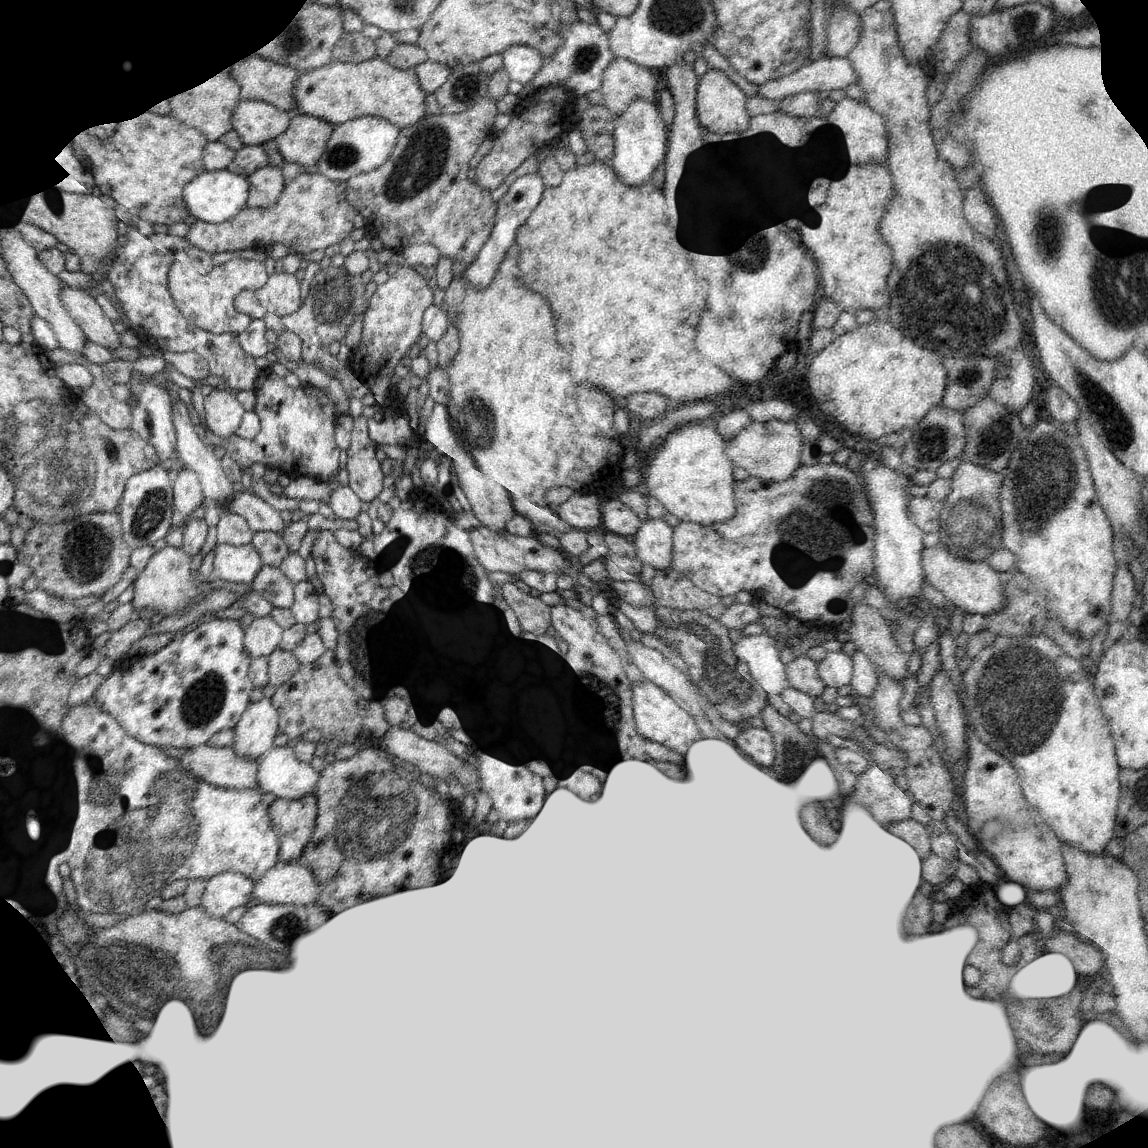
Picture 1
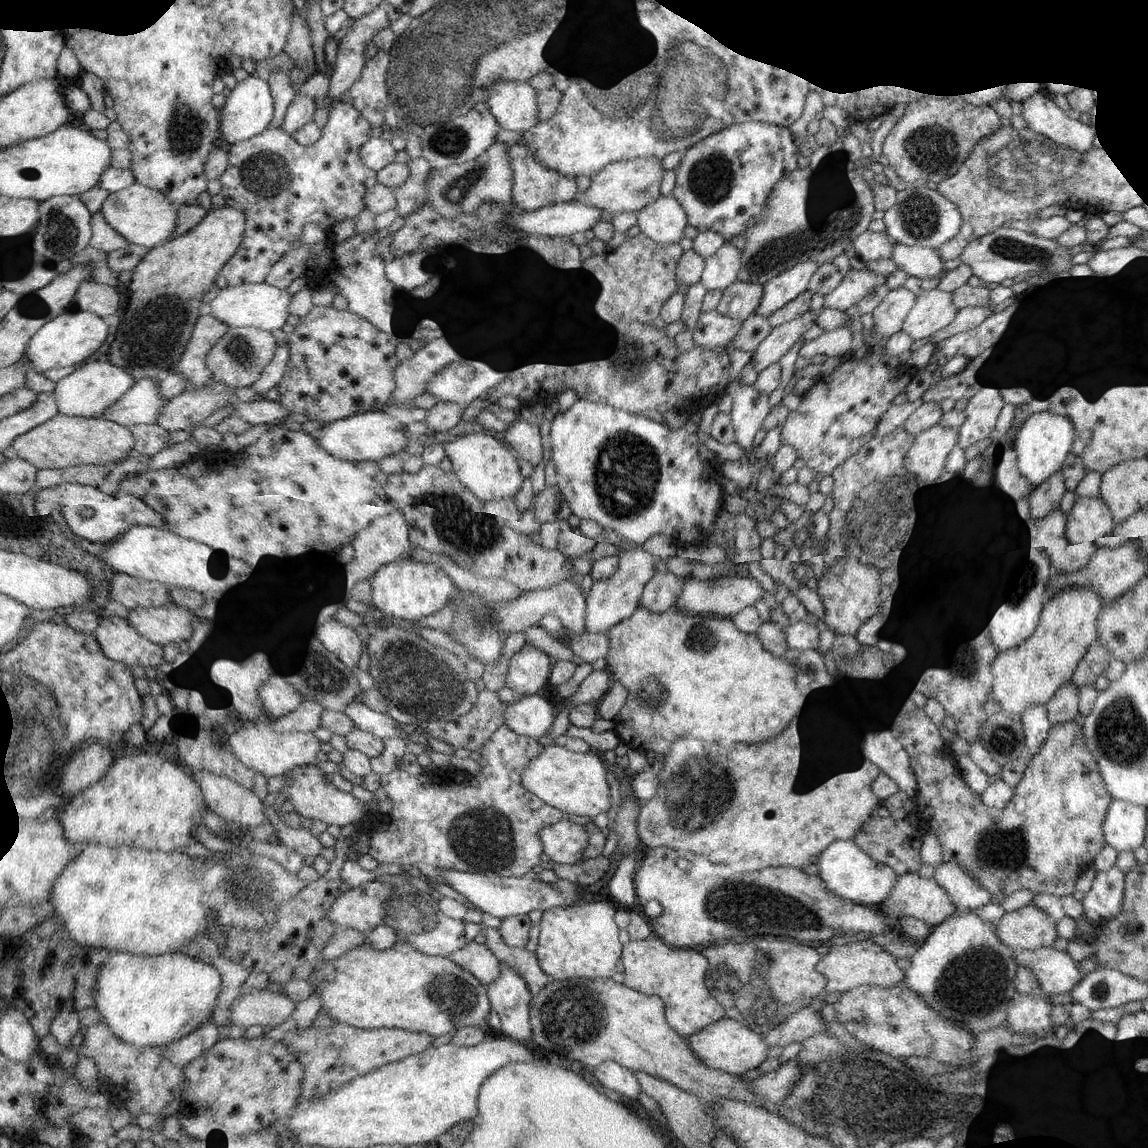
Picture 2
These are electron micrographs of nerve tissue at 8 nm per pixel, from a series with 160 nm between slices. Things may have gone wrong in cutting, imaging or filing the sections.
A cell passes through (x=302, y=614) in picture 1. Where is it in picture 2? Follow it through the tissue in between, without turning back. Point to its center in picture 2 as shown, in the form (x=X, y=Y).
(x=710, y=329)

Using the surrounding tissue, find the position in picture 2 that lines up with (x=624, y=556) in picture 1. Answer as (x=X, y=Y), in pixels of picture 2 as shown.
(x=548, y=694)

